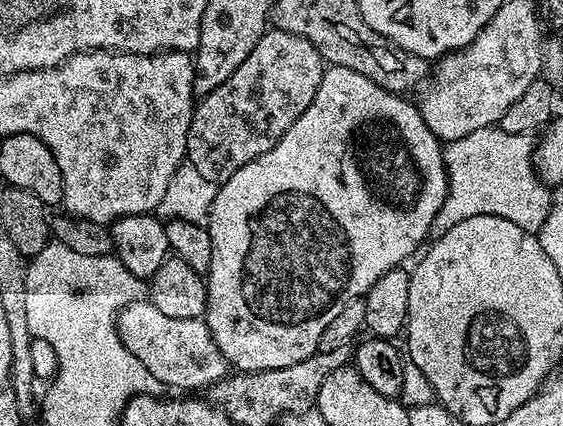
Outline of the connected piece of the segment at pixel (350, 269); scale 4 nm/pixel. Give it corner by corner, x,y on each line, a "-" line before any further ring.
330,65
323,72
322,82
316,91
316,99
284,131
284,135
264,155
252,159
252,163
244,163
240,171
236,171
227,181
218,185
218,194
210,208
208,228
212,239
212,263
206,278
206,316
204,318
208,331
214,337
218,350
224,355
227,366
243,373
259,373
265,369
288,367
292,363
300,363
318,352
320,335
324,335
324,327
340,315
340,310
352,300
365,298
366,292
392,269
397,269
410,256
419,252
418,244
430,235
433,219
440,211
445,200
447,174
443,157
443,142
438,140
432,131
428,131
428,123
420,115
417,104
405,96
389,93
384,87
372,83
360,71
348,71
348,67

